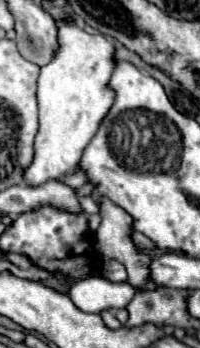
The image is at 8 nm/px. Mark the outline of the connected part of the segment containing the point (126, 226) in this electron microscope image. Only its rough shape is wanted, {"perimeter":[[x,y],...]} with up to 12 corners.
{"perimeter":[[99,198],[101,226],[93,242],[103,260],[127,268],[135,288],[159,288],[149,278],[151,256],[133,242],[133,218]]}

